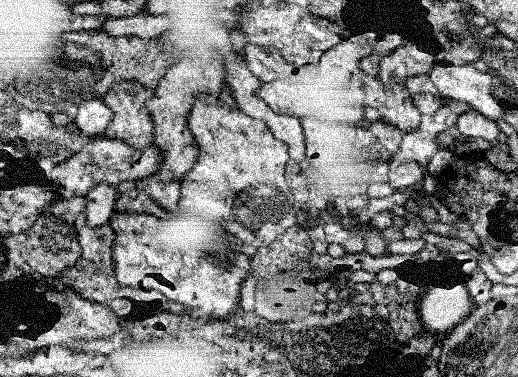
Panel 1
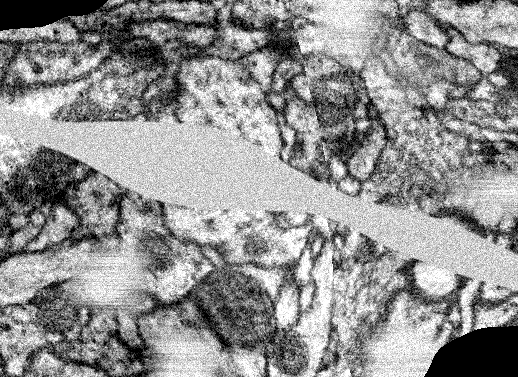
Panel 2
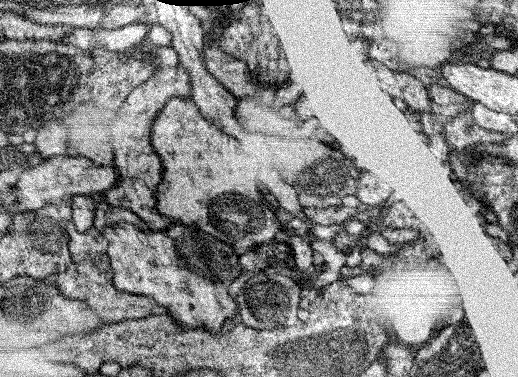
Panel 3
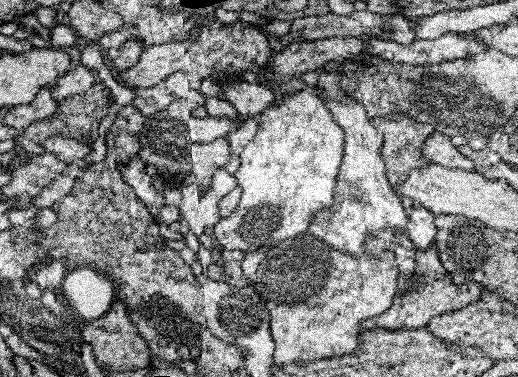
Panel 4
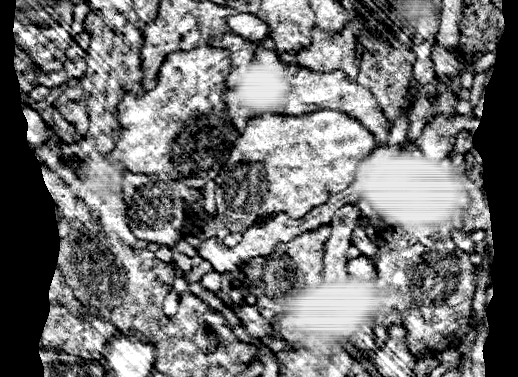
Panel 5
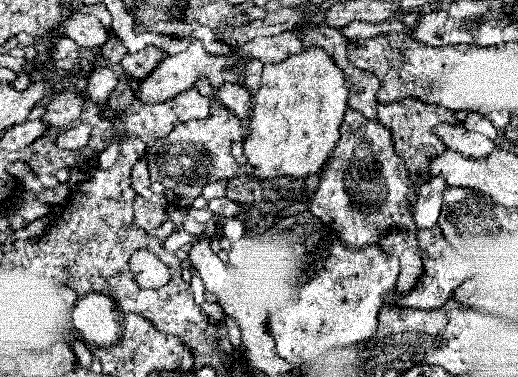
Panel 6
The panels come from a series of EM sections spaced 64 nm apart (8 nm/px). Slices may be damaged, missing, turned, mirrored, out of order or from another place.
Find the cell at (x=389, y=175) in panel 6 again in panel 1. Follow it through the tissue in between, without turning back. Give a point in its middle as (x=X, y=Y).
(x=200, y=71)

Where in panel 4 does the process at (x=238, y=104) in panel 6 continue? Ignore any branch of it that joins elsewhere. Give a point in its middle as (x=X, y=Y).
(x=217, y=106)

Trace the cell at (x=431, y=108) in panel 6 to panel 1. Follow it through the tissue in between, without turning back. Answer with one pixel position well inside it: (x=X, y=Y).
(x=130, y=123)

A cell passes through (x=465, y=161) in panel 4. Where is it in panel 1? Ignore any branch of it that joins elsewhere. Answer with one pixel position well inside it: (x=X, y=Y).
(x=93, y=117)

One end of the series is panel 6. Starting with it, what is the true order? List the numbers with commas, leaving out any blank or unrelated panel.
6, 2, 4, 5, 3, 1

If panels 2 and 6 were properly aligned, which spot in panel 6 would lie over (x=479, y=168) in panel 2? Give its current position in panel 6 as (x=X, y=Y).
(x=47, y=257)

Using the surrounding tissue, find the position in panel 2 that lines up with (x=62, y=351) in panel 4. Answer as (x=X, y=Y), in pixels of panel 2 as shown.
(x=481, y=314)

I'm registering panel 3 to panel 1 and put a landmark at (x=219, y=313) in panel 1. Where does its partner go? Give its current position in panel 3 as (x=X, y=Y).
(x=210, y=317)

